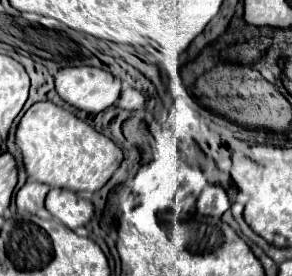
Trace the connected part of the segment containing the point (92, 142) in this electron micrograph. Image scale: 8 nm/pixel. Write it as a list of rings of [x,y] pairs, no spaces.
[[[50,101],[34,103],[24,113],[16,129],[16,145],[22,151],[30,179],[76,193],[100,191],[122,163],[122,149],[114,141]]]

